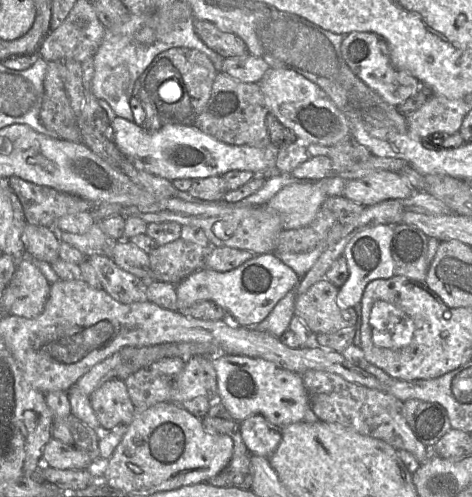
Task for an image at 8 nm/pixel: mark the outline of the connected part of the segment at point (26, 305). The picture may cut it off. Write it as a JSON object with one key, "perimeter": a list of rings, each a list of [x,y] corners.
{"perimeter":[[[24,257],[1,298],[1,310],[24,318],[34,318],[44,309],[50,293],[50,283],[30,257]]]}

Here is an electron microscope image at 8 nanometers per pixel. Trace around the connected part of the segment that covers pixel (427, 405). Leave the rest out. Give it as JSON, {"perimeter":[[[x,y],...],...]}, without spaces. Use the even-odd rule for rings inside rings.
{"perimeter":[[[418,399],[404,402],[406,420],[415,436],[432,448],[452,429],[446,409],[438,404]]]}

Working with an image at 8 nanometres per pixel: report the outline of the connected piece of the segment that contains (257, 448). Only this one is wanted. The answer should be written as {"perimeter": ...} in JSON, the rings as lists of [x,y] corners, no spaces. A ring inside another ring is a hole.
{"perimeter":[[[252,415],[240,422],[241,436],[252,455],[268,458],[277,449],[281,428],[262,415]]]}

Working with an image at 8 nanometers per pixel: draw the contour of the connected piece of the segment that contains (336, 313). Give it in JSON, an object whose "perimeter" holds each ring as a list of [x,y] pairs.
{"perimeter":[[[326,279],[314,283],[306,292],[295,299],[294,315],[299,317],[314,333],[331,333],[354,327],[356,312],[353,307],[343,307],[337,300],[338,288]]]}

